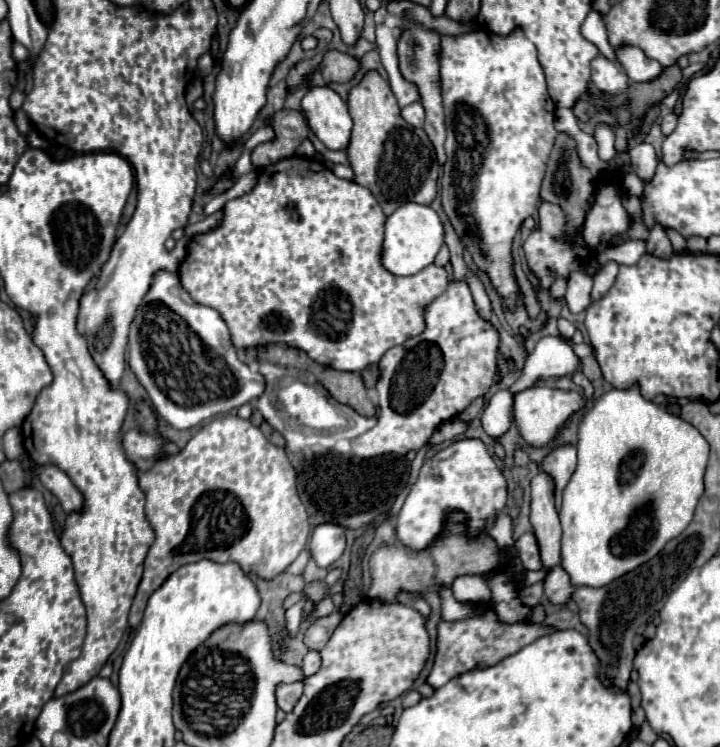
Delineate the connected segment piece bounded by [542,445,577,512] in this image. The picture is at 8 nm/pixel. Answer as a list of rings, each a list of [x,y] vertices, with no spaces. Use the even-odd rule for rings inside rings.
[[[560,445],[554,451],[550,451],[542,461],[542,469],[554,479],[555,505],[558,512],[562,504],[562,489],[572,477],[576,465],[577,450],[574,445]]]

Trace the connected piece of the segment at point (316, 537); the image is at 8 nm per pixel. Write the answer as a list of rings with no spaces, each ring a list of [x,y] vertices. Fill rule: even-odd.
[[[334,523],[318,525],[310,535],[310,555],[318,567],[330,567],[344,551],[344,527]]]

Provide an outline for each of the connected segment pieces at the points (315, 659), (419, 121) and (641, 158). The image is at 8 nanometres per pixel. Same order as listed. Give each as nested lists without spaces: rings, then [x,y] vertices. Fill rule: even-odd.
[[[308,651],[308,655],[304,657],[304,665],[302,665],[302,671],[304,675],[314,675],[316,671],[320,669],[320,653],[318,651]]]
[[[416,101],[416,103],[402,109],[402,117],[406,123],[410,123],[414,127],[422,127],[424,125],[424,107]]]
[[[638,143],[634,147],[630,147],[630,161],[632,161],[632,169],[636,171],[636,175],[640,179],[644,179],[646,183],[652,181],[654,171],[656,171],[656,153],[654,147],[648,143]]]

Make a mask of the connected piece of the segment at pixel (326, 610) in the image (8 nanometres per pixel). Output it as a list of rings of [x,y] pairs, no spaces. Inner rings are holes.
[[[326,597],[324,601],[318,601],[316,605],[314,605],[314,611],[312,611],[312,619],[316,619],[316,617],[326,617],[326,615],[330,615],[334,611],[334,605],[332,605],[332,599],[330,597]]]

